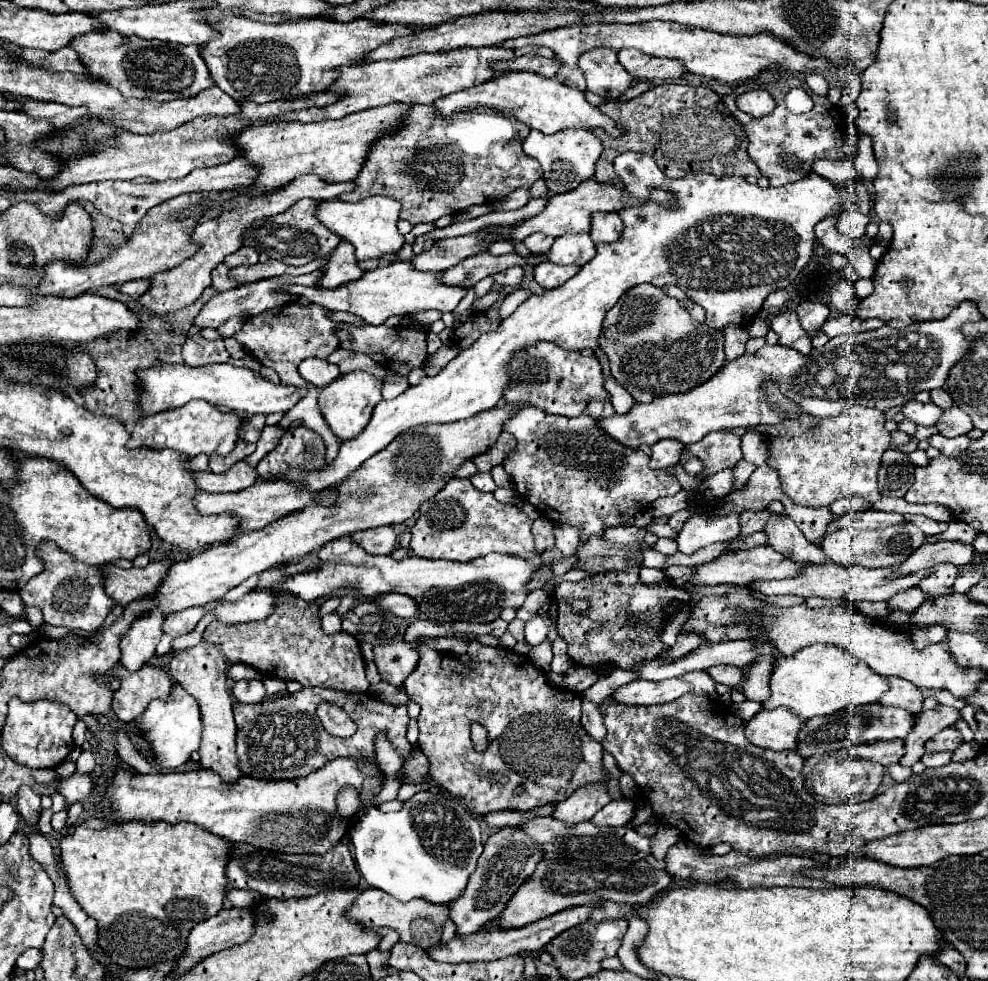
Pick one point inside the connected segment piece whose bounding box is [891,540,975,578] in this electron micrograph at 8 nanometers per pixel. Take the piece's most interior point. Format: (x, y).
(928, 555)

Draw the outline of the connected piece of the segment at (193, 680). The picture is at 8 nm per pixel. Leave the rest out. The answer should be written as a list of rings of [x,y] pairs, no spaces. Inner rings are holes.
[[[201,640],[197,646],[187,648],[187,650],[177,650],[171,652],[171,662],[169,662],[169,672],[173,680],[183,684],[183,688],[189,690],[199,702],[201,714],[203,714],[203,742],[199,748],[201,760],[199,764],[207,770],[213,770],[221,776],[223,782],[233,784],[237,782],[243,772],[237,766],[237,756],[235,756],[235,722],[233,722],[233,710],[231,704],[233,700],[229,698],[229,688],[227,688],[227,662],[223,654],[216,645],[209,644],[207,640]]]

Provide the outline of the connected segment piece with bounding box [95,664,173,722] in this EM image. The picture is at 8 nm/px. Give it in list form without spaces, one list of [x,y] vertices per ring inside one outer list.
[[[121,664],[113,666],[107,674],[95,674],[97,680],[117,680],[121,686],[113,690],[113,712],[121,722],[131,722],[145,712],[151,700],[167,698],[173,682],[165,670],[151,664],[129,672]]]

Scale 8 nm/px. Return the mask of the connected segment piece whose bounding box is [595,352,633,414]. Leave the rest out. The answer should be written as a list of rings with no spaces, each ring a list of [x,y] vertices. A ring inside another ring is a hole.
[[[599,352],[599,354],[595,354],[597,356],[597,360],[599,360],[599,364],[601,364],[601,368],[603,368],[603,380],[605,380],[605,390],[609,392],[609,396],[611,396],[611,404],[613,404],[613,408],[615,408],[615,412],[619,412],[619,414],[625,414],[625,410],[627,408],[631,408],[633,406],[633,396],[611,376],[611,368],[609,368],[609,358],[605,356],[605,352]]]

